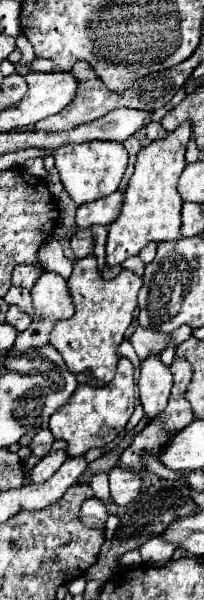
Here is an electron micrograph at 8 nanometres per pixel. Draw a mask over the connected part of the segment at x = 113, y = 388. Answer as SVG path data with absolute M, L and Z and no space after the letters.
M121 357L113 381L103 387L81 383L73 393L73 397L69 399L69 403L65 403L59 411L51 415L49 429L55 435L55 439L65 439L69 443L67 453L71 457L81 457L85 451L93 447L103 447L111 443L127 425L133 409L135 409L135 367L127 357Z

